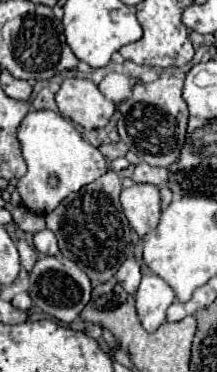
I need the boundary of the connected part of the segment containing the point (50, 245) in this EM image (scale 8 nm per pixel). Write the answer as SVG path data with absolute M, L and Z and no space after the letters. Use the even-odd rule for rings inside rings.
M40 230L34 234L34 248L40 254L48 254L48 256L56 256L58 254L58 244L56 244L56 236L50 230Z

